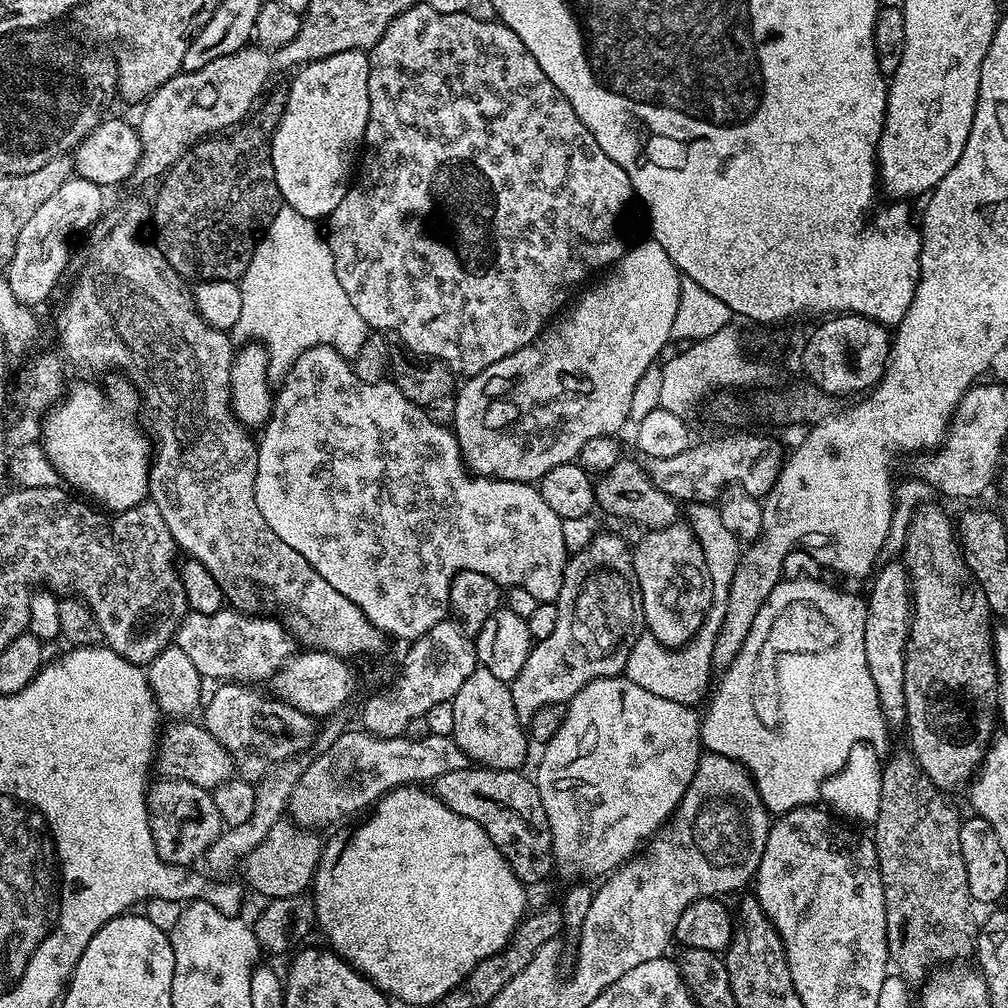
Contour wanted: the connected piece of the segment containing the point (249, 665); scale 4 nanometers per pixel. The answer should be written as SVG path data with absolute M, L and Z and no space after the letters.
M221 610L214 614L189 611L179 621L174 637L175 647L186 650L186 655L190 662L194 662L201 677L208 679L209 676L215 682L269 681L297 651L293 633L289 629L288 633L274 620L262 620L228 611Z

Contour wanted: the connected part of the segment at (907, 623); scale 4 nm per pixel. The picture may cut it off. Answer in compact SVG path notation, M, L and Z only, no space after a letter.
M896 562L882 568L875 573L871 581L872 593L866 596L868 609L865 620L866 666L870 668L870 675L874 678L882 714L887 723L894 726L894 724L903 725L908 719L904 685L904 651L908 632L912 628L912 579L908 577L908 569L903 563Z

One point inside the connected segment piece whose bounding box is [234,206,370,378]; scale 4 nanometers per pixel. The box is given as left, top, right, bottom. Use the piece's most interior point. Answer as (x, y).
(292, 301)

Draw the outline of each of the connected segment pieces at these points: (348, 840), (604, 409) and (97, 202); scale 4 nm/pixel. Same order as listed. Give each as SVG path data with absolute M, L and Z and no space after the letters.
M420 786L395 788L380 797L378 807L375 809L377 812L369 818L368 824L358 825L349 836L344 832L334 833L321 847L314 881L318 928L319 931L324 931L331 951L342 957L347 964L351 964L367 980L371 980L381 992L392 998L397 996L404 1004L432 1004L435 1000L436 1003L443 1001L444 995L451 988L457 988L468 977L470 970L478 966L478 962L498 954L510 943L512 937L516 935L516 927L526 915L524 907L528 904L528 896L524 893L527 892L526 885L514 874L498 846L490 842L486 830L482 830L482 826L478 826L478 822L474 822L469 816L454 814L450 806L442 803L431 791L423 792L424 790Z
M645 238L641 244L636 244L633 248L631 245L624 255L611 265L600 278L601 280L577 302L576 308L570 309L571 307L569 307L567 309L569 312L565 320L557 319L555 322L549 323L533 343L498 362L494 362L494 366L486 366L486 370L482 370L476 376L467 377L459 385L454 396L456 409L452 415L451 427L456 433L460 457L464 459L469 472L477 476L491 476L493 480L513 480L523 484L538 482L546 473L554 470L554 466L573 463L579 457L582 446L586 446L586 442L590 442L590 438L616 436L619 433L619 428L624 423L629 423L630 400L634 393L635 383L646 372L647 367L657 363L660 351L672 340L671 326L674 325L675 314L678 311L682 277L674 266L670 254L666 254L666 250L662 250L662 246L658 246L656 240Z
M70 178L55 194L50 194L42 207L26 222L22 234L18 234L18 242L14 246L14 254L6 265L6 275L10 282L10 290L18 298L18 302L29 309L35 309L56 288L56 283L64 276L68 268L68 259L72 252L68 249L68 239L87 233L92 225L104 215L105 189L89 180Z

